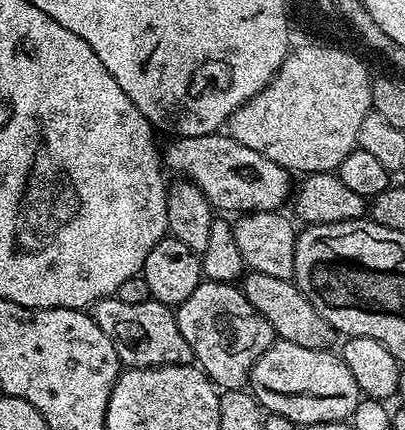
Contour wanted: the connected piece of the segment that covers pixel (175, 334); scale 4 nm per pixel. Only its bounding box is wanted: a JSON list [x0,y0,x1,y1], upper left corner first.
[90,298,193,369]

